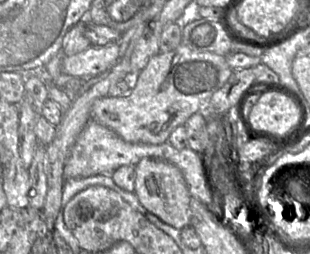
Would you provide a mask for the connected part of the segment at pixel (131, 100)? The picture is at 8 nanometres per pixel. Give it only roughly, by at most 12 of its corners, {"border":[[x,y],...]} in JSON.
{"border":[[179,44],[90,117],[127,142],[162,144],[232,71]]}

